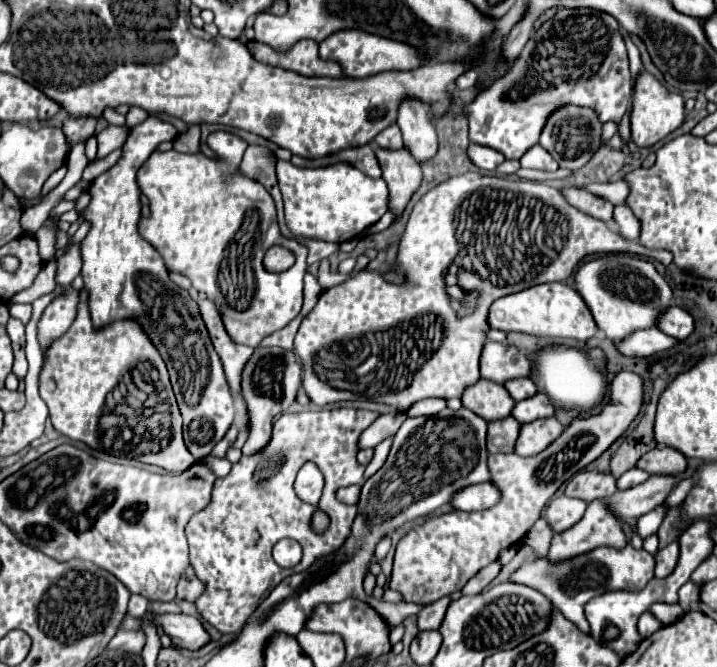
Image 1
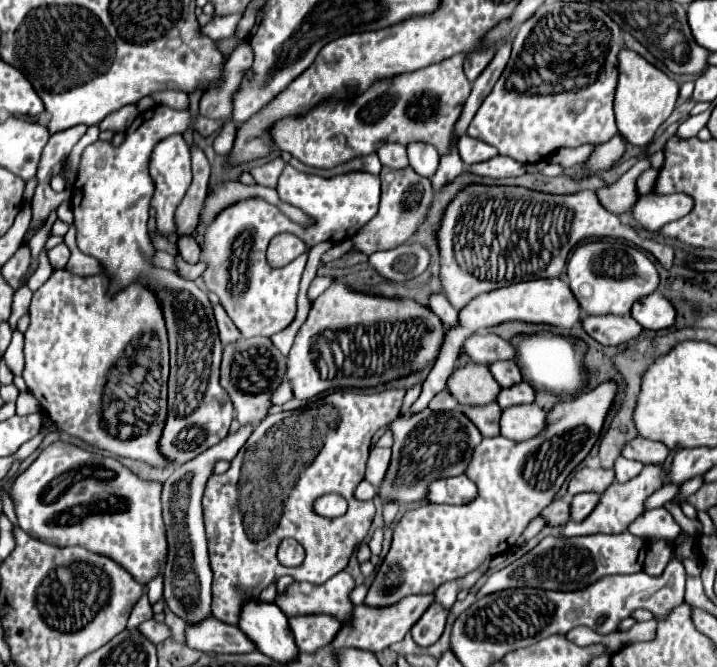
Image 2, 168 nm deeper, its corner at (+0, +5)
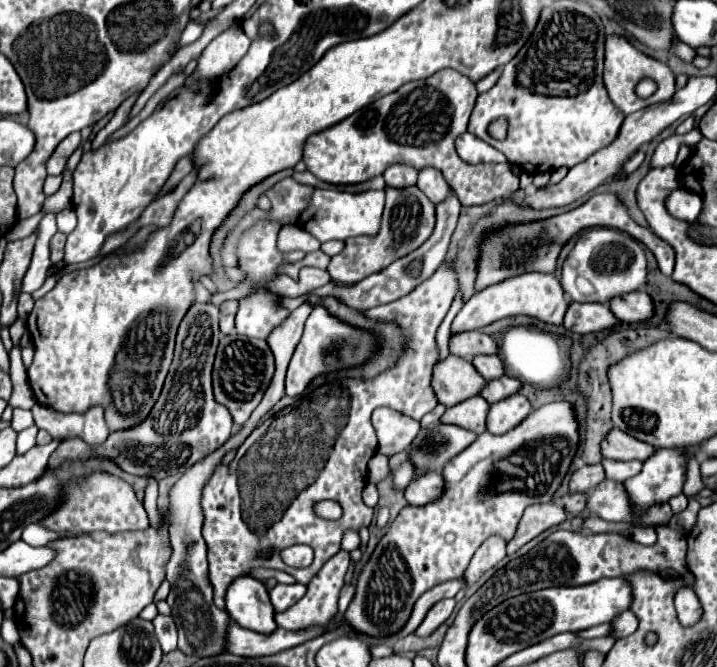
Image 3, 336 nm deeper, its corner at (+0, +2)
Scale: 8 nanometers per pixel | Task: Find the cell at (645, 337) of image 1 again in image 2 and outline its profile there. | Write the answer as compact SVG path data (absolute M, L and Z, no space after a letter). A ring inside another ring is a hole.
M585 315L581 321L583 329L601 345L623 345L637 339L643 333L643 327L631 317L591 317Z

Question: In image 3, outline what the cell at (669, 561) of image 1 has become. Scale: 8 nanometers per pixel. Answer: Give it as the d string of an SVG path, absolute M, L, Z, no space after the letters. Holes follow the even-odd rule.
M681 588L675 594L675 608L679 614L679 622L683 622L683 626L695 624L695 620L699 620L699 616L701 616L699 600L689 588Z

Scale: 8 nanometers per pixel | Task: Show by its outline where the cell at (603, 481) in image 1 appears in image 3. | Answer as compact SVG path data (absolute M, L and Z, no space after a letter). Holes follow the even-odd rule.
M601 464L583 466L583 468L579 468L579 470L575 470L571 474L569 490L571 492L587 492L587 490L595 488L603 480L605 480L605 476L603 476L603 466Z

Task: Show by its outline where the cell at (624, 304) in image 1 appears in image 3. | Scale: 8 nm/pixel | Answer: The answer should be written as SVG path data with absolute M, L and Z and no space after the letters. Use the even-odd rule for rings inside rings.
M589 228L585 230L561 268L561 286L567 300L575 302L601 302L639 290L647 282L647 262L641 244L627 232L615 228Z

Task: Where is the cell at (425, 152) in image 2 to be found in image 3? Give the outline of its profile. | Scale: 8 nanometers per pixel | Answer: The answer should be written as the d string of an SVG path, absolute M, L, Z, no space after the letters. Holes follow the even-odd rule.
M427 168L427 172L419 172L419 180L417 180L417 188L433 202L433 204L441 204L451 188L449 184L443 180L441 172L435 172L435 168Z

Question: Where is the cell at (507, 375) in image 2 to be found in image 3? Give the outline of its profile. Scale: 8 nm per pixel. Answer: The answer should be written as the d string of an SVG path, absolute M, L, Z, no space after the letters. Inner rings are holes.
M491 354L491 356L475 356L471 360L471 364L477 368L477 372L485 380L495 380L495 378L499 378L503 374L503 362L495 354Z

